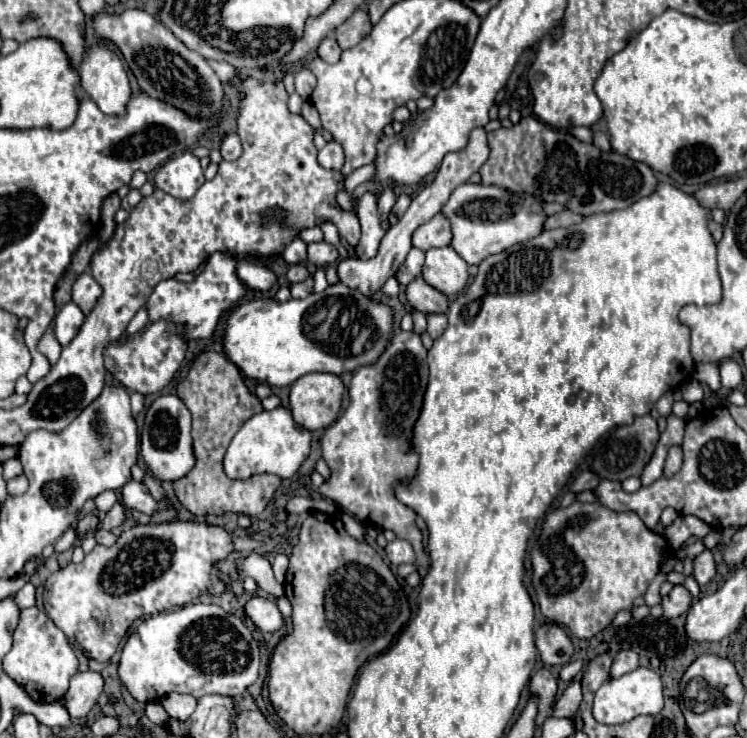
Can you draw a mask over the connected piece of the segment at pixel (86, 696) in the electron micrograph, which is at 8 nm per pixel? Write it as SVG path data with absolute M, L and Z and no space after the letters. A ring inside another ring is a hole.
M98 671L76 673L70 679L66 701L68 701L68 713L72 715L72 719L84 719L88 715L88 711L98 701L102 687L104 687L104 677Z

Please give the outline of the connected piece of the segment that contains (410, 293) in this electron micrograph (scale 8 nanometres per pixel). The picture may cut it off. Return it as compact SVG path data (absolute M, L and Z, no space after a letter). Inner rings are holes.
M416 277L406 287L406 297L412 309L430 315L430 313L446 313L448 311L448 297L434 287L430 287L422 277Z

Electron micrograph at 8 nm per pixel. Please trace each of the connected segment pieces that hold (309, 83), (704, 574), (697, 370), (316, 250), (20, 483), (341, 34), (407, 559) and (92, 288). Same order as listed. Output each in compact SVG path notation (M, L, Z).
M300 69L296 73L296 93L302 97L302 99L308 99L312 95L316 87L316 77L308 71L308 69Z
M704 549L698 557L694 557L694 579L698 585L708 583L716 575L716 565L714 557L708 549Z
M698 363L694 367L694 377L698 381L706 381L712 393L716 393L722 387L720 385L720 375L718 375L718 365L714 365L714 363Z
M326 241L310 243L308 245L308 261L312 261L316 267L326 267L338 261L338 249Z
M24 473L8 481L8 493L10 495L22 495L26 489L28 489L28 479Z
M356 9L342 25L336 27L336 41L342 49L350 49L358 45L370 33L370 29L372 25L370 25L368 13L362 9Z
M394 539L386 545L386 557L390 559L392 565L402 565L402 563L414 563L414 549L408 541L404 539Z
M88 271L78 275L78 279L72 285L72 301L78 303L78 307L82 307L84 315L88 315L92 311L100 293L102 293L100 285L94 281L94 277Z

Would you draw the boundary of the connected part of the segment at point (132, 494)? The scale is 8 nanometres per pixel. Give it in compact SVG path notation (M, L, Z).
M134 479L122 487L122 505L128 509L148 513L148 515L152 515L156 509L156 501L148 493L146 485L140 481L134 481Z

